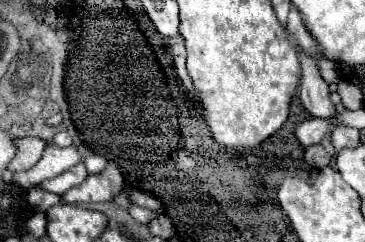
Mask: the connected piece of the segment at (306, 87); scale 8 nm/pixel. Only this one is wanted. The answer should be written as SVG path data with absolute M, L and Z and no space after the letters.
M298 51L298 55L300 55L300 65L302 65L300 99L302 99L304 109L312 117L320 117L320 119L334 121L336 109L334 109L334 103L330 101L328 85L324 83L324 79L318 73L316 61L312 57L308 57L306 53L302 53L302 51Z

